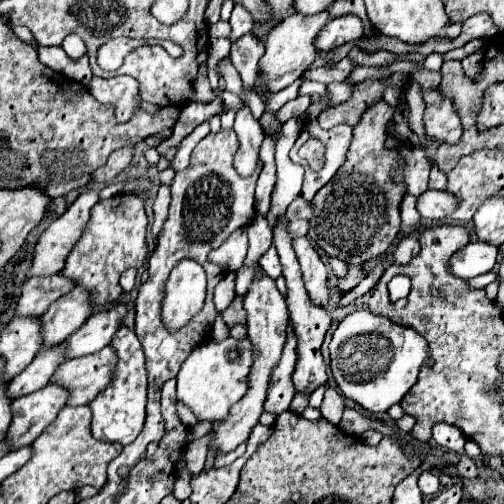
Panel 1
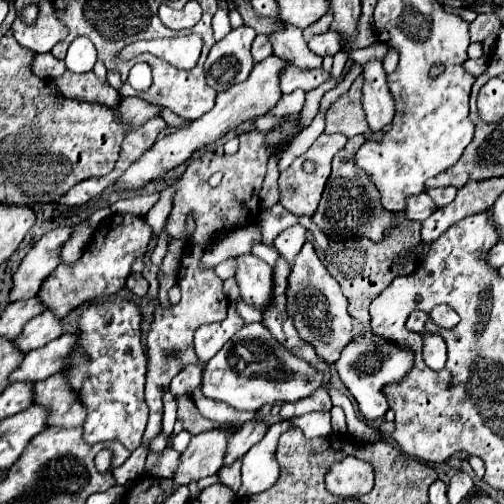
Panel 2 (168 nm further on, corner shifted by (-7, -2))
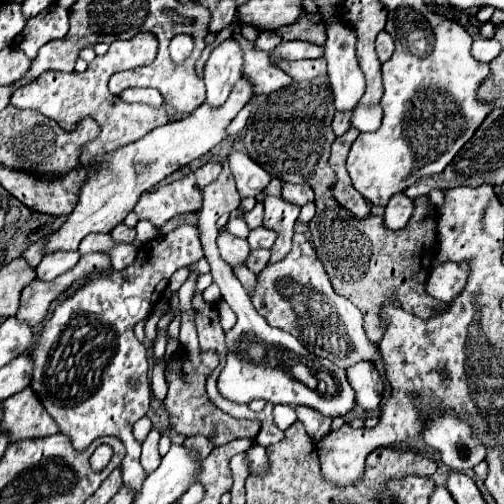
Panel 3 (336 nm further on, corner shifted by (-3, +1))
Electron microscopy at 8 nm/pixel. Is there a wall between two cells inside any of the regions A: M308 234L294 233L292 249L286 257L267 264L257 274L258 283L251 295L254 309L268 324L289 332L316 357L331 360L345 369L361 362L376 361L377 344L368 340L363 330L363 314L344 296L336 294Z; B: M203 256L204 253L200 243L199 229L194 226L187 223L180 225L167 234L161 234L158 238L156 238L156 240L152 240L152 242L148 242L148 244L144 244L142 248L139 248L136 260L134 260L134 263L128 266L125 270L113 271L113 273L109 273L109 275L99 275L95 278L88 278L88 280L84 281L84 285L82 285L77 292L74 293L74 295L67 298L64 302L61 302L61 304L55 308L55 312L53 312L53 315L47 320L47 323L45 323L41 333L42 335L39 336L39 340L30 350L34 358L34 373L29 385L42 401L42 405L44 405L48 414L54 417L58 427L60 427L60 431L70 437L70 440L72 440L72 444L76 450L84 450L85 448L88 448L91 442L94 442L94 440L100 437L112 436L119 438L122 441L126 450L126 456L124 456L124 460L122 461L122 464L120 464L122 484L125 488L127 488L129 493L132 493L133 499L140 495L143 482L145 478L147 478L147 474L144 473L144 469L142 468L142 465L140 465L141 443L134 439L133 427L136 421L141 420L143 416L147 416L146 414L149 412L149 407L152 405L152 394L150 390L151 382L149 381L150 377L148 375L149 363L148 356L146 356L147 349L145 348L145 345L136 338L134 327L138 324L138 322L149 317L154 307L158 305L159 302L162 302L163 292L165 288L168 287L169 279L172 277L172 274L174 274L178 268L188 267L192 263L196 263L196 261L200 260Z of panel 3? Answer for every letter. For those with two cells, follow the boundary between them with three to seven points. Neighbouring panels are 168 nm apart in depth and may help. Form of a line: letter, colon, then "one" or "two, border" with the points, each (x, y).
A: one
B: one

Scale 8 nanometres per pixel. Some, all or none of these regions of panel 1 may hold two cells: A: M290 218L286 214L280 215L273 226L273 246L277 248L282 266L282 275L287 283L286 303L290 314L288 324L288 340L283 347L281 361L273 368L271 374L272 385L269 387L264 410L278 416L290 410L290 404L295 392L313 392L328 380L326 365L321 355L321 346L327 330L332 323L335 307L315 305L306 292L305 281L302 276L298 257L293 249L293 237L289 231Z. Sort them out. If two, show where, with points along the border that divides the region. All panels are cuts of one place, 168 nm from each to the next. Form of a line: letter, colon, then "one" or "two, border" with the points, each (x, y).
A: two, border (289, 322), (296, 340), (296, 359), (291, 375), (291, 385), (295, 391)

